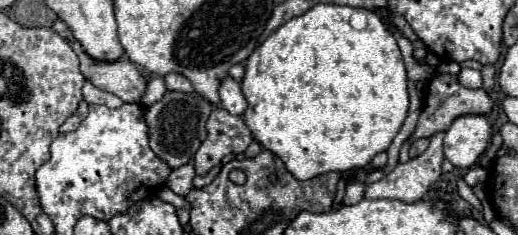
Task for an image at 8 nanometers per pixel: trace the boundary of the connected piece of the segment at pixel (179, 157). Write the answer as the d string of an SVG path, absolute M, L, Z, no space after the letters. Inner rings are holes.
M167 91L165 97L153 105L147 107L145 111L145 121L149 125L149 143L151 149L165 159L171 167L181 167L193 159L193 151L205 141L205 121L209 119L209 113L213 111L211 103L205 101L197 93L181 95Z

